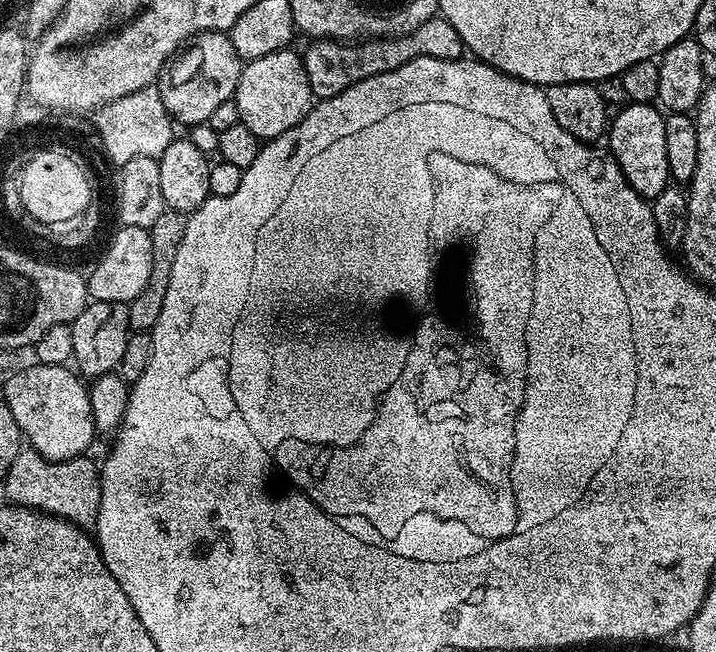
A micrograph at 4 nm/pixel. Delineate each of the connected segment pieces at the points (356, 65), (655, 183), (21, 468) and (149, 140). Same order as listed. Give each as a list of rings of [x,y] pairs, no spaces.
[[[441,15],[422,22],[416,30],[405,36],[386,36],[372,38],[369,44],[352,44],[327,38],[316,38],[305,52],[302,52],[306,78],[310,82],[310,90],[316,100],[334,98],[334,94],[342,94],[354,82],[362,82],[362,78],[370,78],[379,72],[398,70],[398,66],[406,66],[414,58],[429,56],[439,60],[459,60],[466,49],[458,30],[450,26],[450,22]]]
[[[625,103],[620,113],[611,117],[606,129],[607,151],[618,162],[626,182],[647,201],[652,201],[662,190],[669,187],[668,163],[666,162],[666,116],[655,103]]]
[[[25,447],[14,458],[7,476],[3,477],[4,492],[13,505],[34,508],[59,516],[85,530],[91,529],[98,518],[102,502],[100,489],[101,469],[87,455],[75,456],[73,460],[47,460],[32,447]]]
[[[148,85],[141,92],[123,96],[104,106],[108,116],[96,112],[95,127],[97,133],[100,132],[102,144],[110,154],[113,165],[125,164],[130,158],[160,155],[174,138],[172,119],[165,110],[157,85]]]

